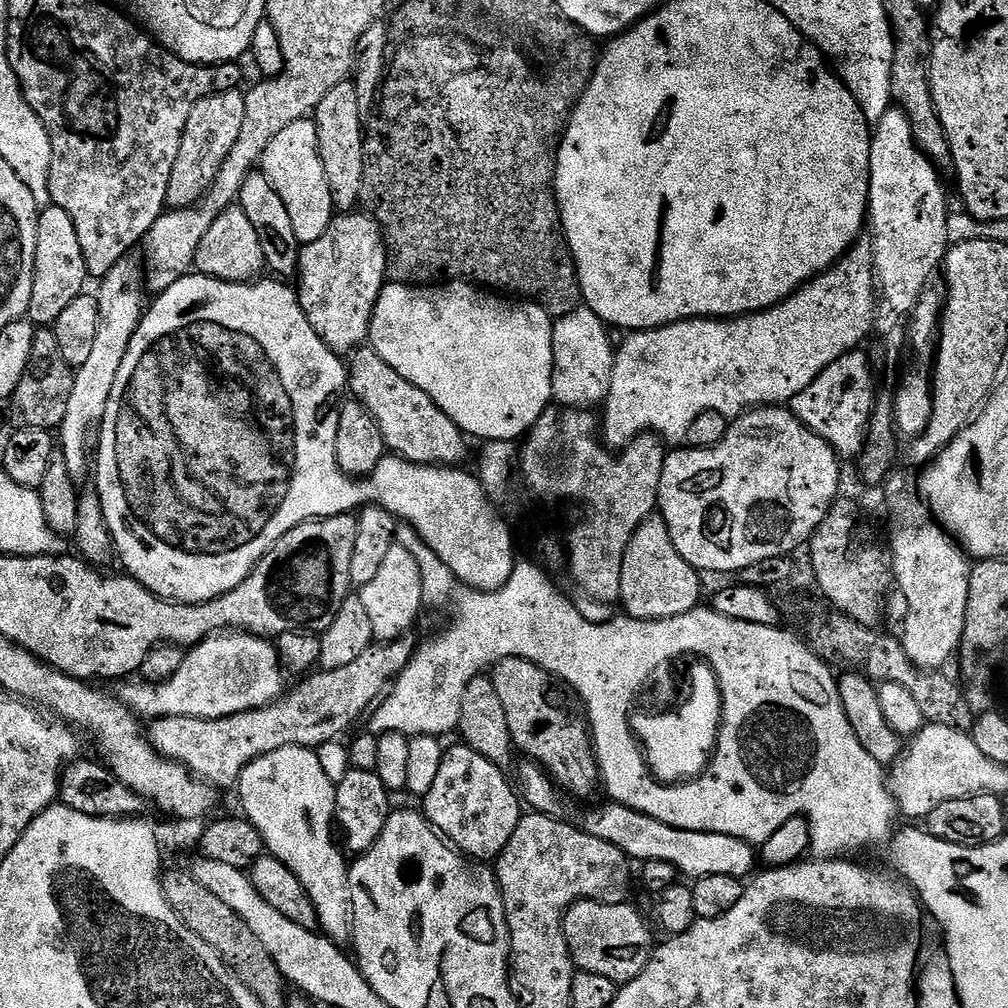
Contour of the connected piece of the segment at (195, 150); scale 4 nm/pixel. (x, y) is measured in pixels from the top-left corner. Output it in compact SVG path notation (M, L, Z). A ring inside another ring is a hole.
M240 90L216 92L199 100L194 110L190 110L182 146L178 146L178 159L174 161L174 174L170 174L169 209L193 207L210 190L230 154L230 146L234 146L242 130L242 117L246 115L244 98L245 93Z

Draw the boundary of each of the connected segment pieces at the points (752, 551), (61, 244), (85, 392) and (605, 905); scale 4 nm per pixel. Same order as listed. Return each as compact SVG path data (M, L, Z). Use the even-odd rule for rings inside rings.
M761 406L743 412L729 423L722 442L712 448L681 448L681 452L669 451L664 457L658 512L664 517L678 554L704 574L739 574L746 566L766 558L792 556L795 548L803 549L809 543L842 492L841 457L784 406Z
M55 206L45 207L38 218L34 290L30 294L27 319L37 326L55 325L56 319L66 311L66 306L82 295L84 283L89 283L89 280L86 262L82 258L82 246L78 246L78 230L74 230L70 214Z
M125 258L110 270L99 281L100 292L100 325L98 338L94 338L94 350L82 367L75 369L74 390L70 390L70 402L66 406L66 418L58 429L58 448L66 462L66 470L70 470L73 478L89 475L90 448L88 452L88 432L95 433L100 421L106 414L106 402L110 398L110 390L114 390L114 378L118 378L118 366L122 366L122 358L126 358L126 350L130 346L130 338L140 325L140 318L146 311L145 293L136 288L142 282L142 268L132 258Z
M595 898L577 900L564 916L564 937L573 965L579 971L602 974L602 978L610 978L618 986L626 985L642 974L654 947L652 928L632 902L614 904Z

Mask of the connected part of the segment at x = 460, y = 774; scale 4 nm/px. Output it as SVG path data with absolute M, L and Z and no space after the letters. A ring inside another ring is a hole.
M467 744L449 747L434 786L422 798L422 811L432 827L445 841L451 842L463 855L477 862L492 862L510 842L510 834L522 815L522 800L517 789L507 780L505 769L482 758Z

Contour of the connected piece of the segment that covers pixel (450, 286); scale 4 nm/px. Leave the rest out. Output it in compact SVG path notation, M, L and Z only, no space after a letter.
M449 280L437 282L431 286L417 286L415 284L385 283L380 291L378 302L374 306L374 314L370 322L368 340L370 347L406 382L418 386L428 397L445 412L445 414L459 426L465 437L477 436L477 441L490 440L519 441L527 436L529 430L538 422L538 418L553 403L552 371L554 370L554 346L552 345L553 317L541 304L525 302L519 298L505 298L492 290L485 290L466 280Z

